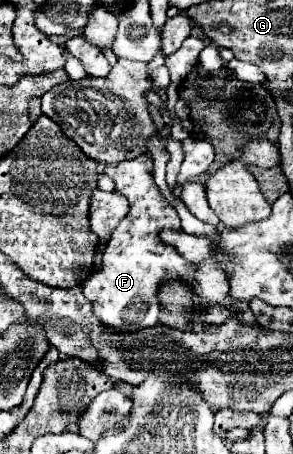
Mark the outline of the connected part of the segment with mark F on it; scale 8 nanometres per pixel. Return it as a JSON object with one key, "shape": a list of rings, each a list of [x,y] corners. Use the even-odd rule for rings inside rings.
{"shape":[[[148,154],[138,156],[130,162],[120,162],[118,166],[106,166],[104,174],[108,174],[116,190],[130,200],[128,216],[116,226],[112,238],[104,250],[102,270],[94,272],[88,280],[82,282],[84,296],[94,304],[94,314],[106,328],[114,328],[116,332],[136,332],[142,328],[150,328],[158,322],[158,288],[164,280],[184,280],[190,284],[192,292],[200,296],[200,304],[234,304],[228,294],[228,278],[212,260],[204,260],[200,270],[184,268],[184,258],[172,248],[160,242],[158,232],[164,228],[180,228],[180,218],[176,210],[166,202],[166,198],[158,192],[152,178],[152,158]]]}

